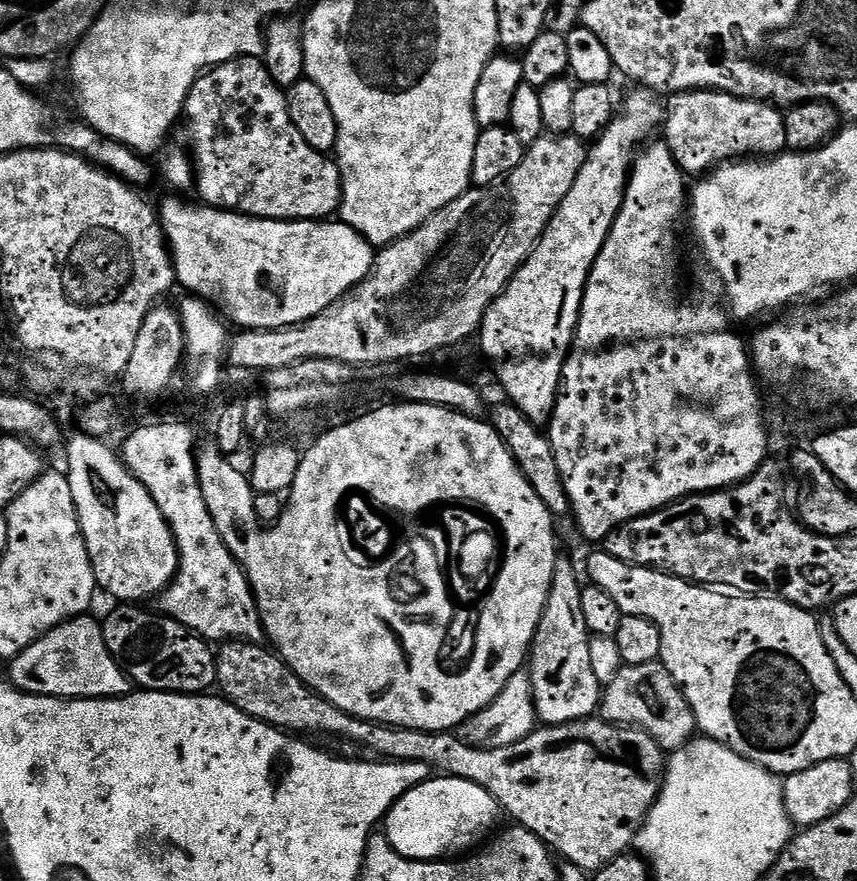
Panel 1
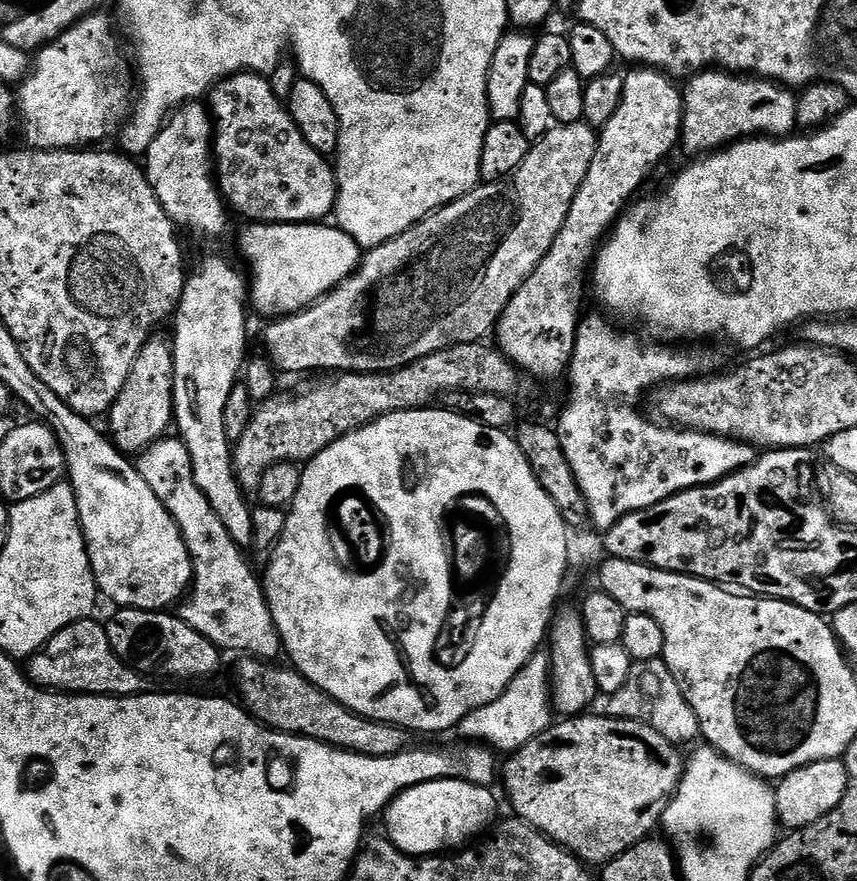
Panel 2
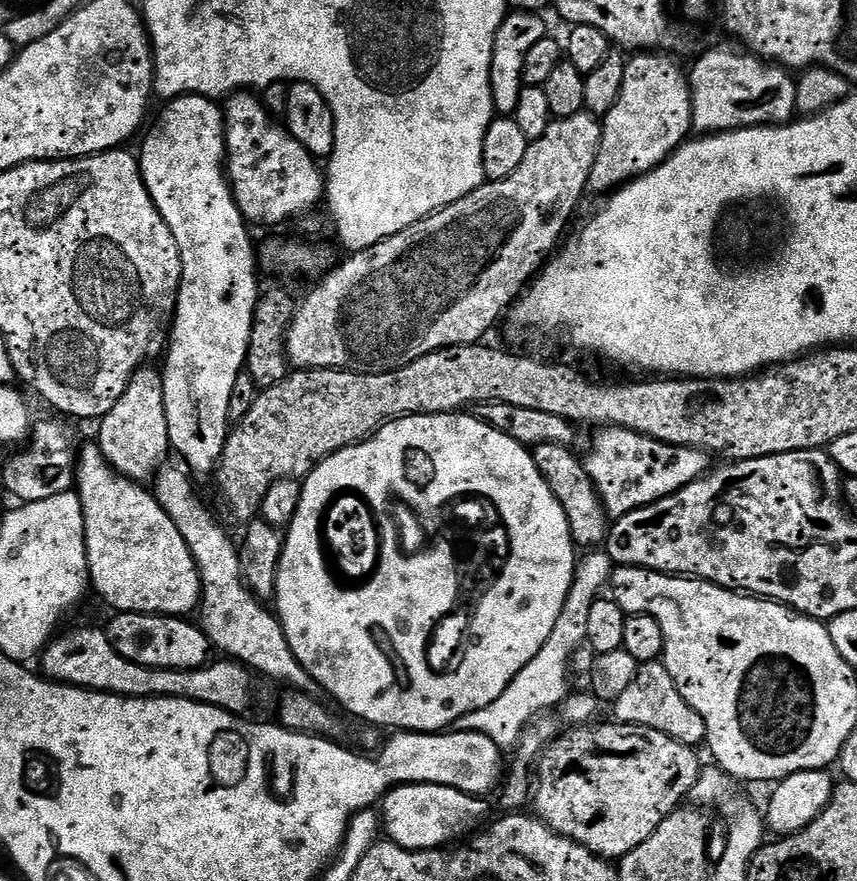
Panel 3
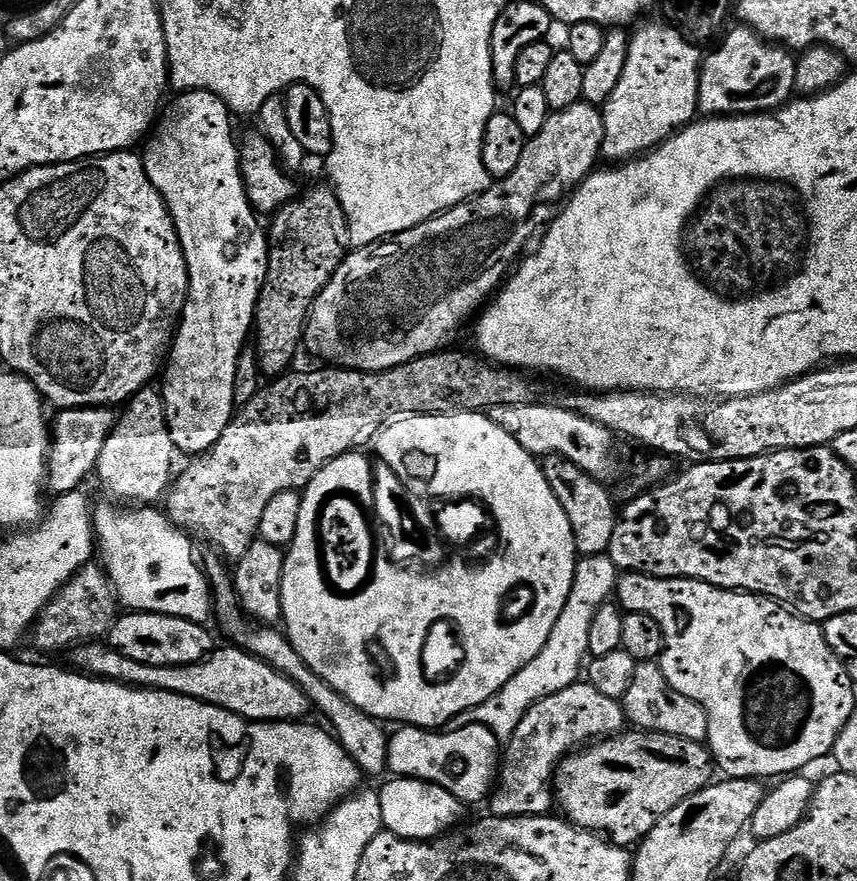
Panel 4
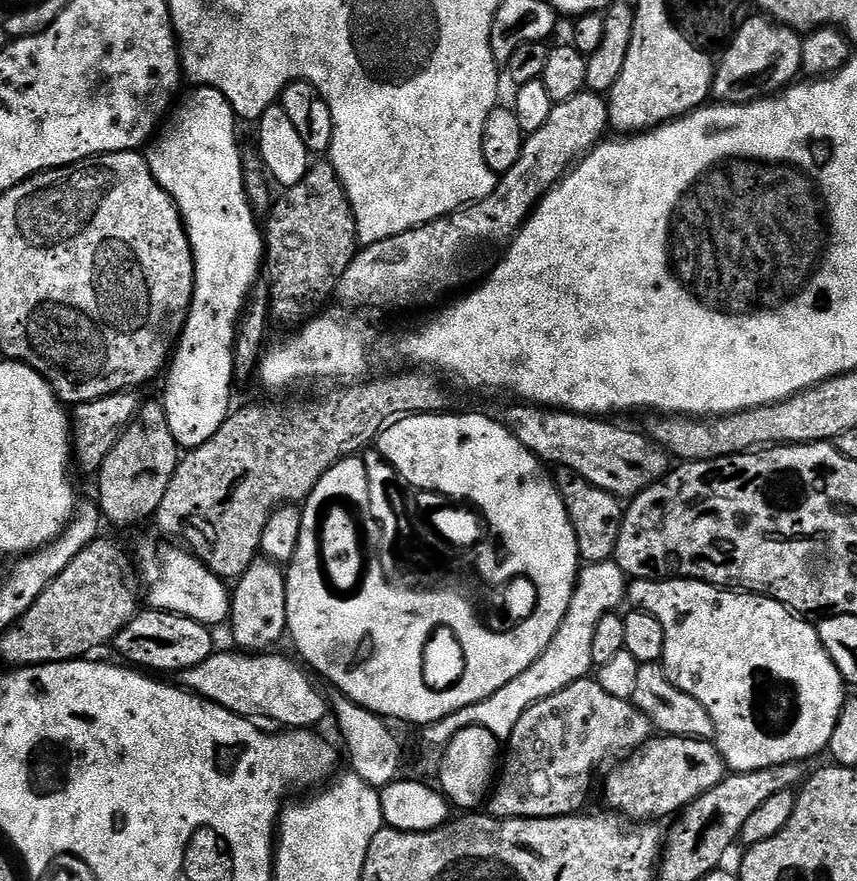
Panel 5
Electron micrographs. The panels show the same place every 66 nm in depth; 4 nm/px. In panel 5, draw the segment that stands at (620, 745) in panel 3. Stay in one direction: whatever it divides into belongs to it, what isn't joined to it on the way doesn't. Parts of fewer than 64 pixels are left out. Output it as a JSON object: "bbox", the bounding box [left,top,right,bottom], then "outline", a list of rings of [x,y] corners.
{"bbox":[604,734,726,822],"outline":[[[663,734],[653,735],[642,747],[627,758],[621,759],[616,767],[620,768],[614,769],[604,784],[604,800],[612,807],[609,809],[618,810],[621,817],[632,822],[648,822],[653,818],[660,818],[656,816],[675,817],[702,794],[714,790],[714,786],[722,783],[726,775],[724,756],[716,749],[712,740],[695,740],[685,736]]]}

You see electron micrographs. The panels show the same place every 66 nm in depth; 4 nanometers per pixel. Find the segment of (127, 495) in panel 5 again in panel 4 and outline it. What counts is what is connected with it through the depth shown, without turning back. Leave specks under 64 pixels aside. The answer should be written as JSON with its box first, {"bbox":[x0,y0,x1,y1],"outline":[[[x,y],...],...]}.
{"bbox":[95,386,178,506],"outline":[[[149,386],[135,392],[123,405],[112,433],[102,446],[102,454],[96,463],[95,475],[100,476],[111,499],[128,506],[152,506],[156,499],[169,491],[174,480],[172,463],[178,459],[174,442],[166,422],[164,397],[155,387]]]}

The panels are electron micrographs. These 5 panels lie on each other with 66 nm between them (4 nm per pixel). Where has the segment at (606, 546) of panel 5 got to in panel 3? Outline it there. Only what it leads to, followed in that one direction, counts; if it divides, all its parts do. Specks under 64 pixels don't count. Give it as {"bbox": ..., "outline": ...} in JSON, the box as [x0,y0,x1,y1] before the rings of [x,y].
{"bbox":[531,442,610,550],"outline":[[[546,442],[535,445],[531,449],[531,454],[542,478],[546,478],[546,486],[550,486],[550,490],[554,494],[554,498],[558,498],[562,510],[566,510],[573,541],[581,549],[596,550],[608,539],[610,517],[603,502],[600,501],[600,495],[596,492],[590,474],[586,474],[583,459],[579,455],[575,456],[572,451],[573,449],[569,445]]]}

